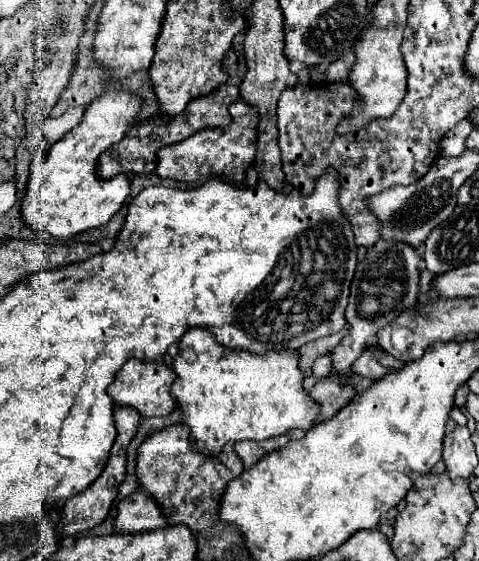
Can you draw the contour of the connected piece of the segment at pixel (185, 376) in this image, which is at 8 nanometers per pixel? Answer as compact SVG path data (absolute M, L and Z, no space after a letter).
M188 328L178 344L172 368L178 374L176 382L172 384L172 396L184 412L184 422L190 426L190 436L194 438L194 442L202 442L210 456L220 454L222 442L228 440L266 440L292 428L308 430L320 414L320 404L316 404L316 400L312 400L302 386L304 372L300 370L298 350L271 350L256 354L220 348L220 344L212 340L212 332L208 332L208 328Z

